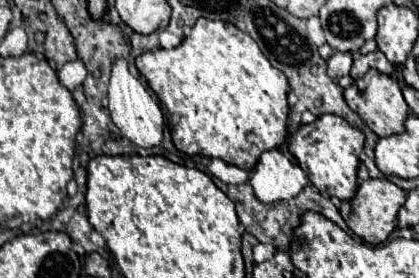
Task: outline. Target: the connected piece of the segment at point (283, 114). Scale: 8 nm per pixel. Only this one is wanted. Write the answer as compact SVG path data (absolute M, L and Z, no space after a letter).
M199 17L181 45L147 51L135 63L167 107L171 139L179 151L217 157L229 165L253 169L263 151L275 149L285 141L289 113L287 77L235 25Z

